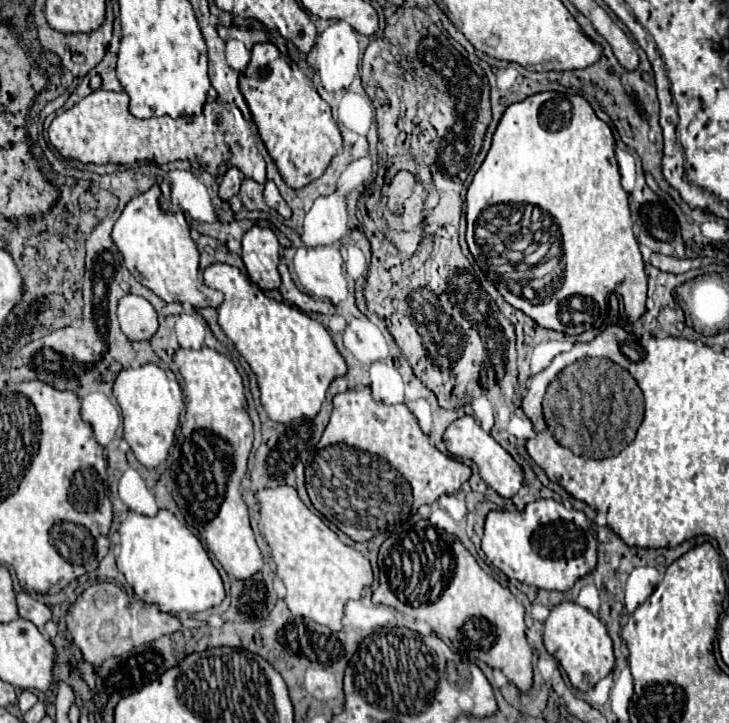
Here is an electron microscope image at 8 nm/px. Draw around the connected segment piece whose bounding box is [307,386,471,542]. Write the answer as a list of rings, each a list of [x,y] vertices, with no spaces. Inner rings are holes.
[[[367,386],[351,388],[333,398],[331,420],[317,444],[311,466],[315,474],[307,480],[307,494],[313,506],[355,542],[371,540],[379,532],[409,520],[419,506],[433,504],[443,494],[455,494],[471,476],[469,466],[431,446],[429,436],[421,432],[417,418],[405,404],[389,406],[375,402]]]

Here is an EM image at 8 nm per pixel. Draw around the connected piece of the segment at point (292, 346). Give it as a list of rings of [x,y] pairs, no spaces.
[[[211,264],[203,270],[203,282],[215,290],[225,294],[223,304],[217,308],[219,326],[227,334],[227,338],[235,344],[239,354],[247,360],[251,370],[257,376],[257,384],[261,390],[261,404],[267,416],[275,422],[291,422],[297,418],[313,418],[325,400],[329,384],[347,372],[345,360],[339,354],[337,346],[331,340],[331,334],[317,320],[303,314],[299,308],[289,306],[285,302],[275,302],[267,298],[239,268],[229,264]]]

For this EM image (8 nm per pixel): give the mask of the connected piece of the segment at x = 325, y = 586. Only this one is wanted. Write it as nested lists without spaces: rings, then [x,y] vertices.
[[[267,488],[261,490],[261,494],[255,492],[255,498],[259,504],[265,538],[277,564],[277,576],[287,588],[285,602],[289,610],[295,616],[305,616],[331,628],[333,632],[339,632],[343,628],[341,618],[347,600],[357,600],[363,588],[373,582],[369,560],[361,552],[343,544],[339,536],[301,502],[295,488]]]

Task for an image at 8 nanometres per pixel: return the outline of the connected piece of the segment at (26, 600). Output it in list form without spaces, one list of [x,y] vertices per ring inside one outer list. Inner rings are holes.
[[[27,592],[17,594],[17,604],[19,604],[19,616],[25,620],[31,620],[39,630],[43,630],[45,622],[51,620],[51,608],[31,598]]]

